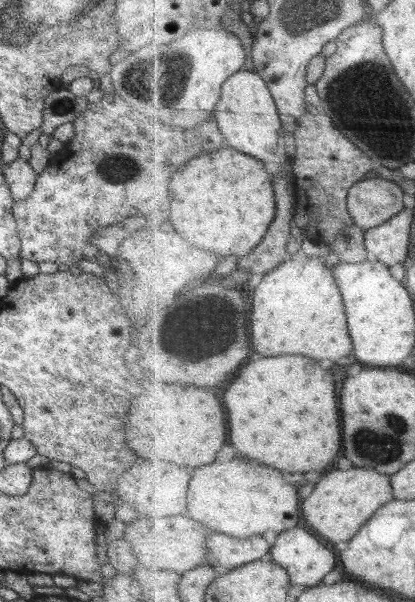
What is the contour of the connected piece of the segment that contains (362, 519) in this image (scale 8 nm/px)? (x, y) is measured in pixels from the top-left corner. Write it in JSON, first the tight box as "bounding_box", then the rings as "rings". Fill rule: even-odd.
{"bounding_box":[303,466,396,543],"rings":[[[354,466],[326,473],[315,493],[304,500],[303,513],[317,533],[333,543],[351,542],[383,506],[396,499],[393,476]]]}

